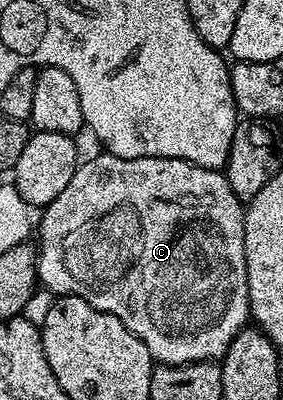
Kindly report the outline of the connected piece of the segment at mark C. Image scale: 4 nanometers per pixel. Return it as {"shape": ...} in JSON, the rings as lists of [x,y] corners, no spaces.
{"shape":[[[100,152],[97,158],[92,158],[89,162],[81,161],[76,167],[70,184],[66,184],[66,188],[59,196],[54,196],[54,200],[50,205],[43,207],[41,214],[44,215],[38,218],[40,242],[38,241],[38,253],[36,256],[39,285],[43,289],[45,286],[46,289],[53,290],[53,295],[63,296],[65,294],[73,294],[82,300],[86,300],[94,308],[98,308],[102,312],[110,312],[114,316],[118,316],[118,320],[122,320],[122,324],[126,324],[126,328],[130,328],[130,332],[134,332],[134,336],[138,336],[138,340],[142,340],[142,344],[146,344],[146,348],[151,352],[153,359],[157,363],[165,366],[185,366],[191,362],[216,362],[223,359],[224,354],[234,340],[234,336],[238,336],[238,332],[249,325],[250,322],[250,311],[248,309],[248,273],[246,272],[246,248],[244,247],[244,212],[245,207],[242,205],[240,198],[234,196],[227,177],[220,170],[202,168],[201,166],[194,165],[192,162],[178,160],[177,158],[123,158],[122,156],[114,156],[107,152]]]}

